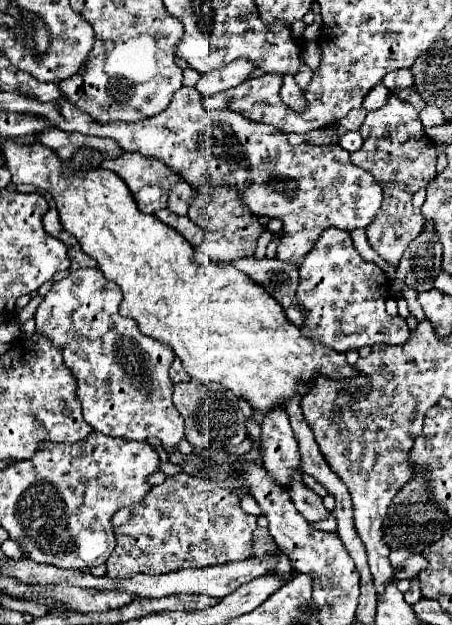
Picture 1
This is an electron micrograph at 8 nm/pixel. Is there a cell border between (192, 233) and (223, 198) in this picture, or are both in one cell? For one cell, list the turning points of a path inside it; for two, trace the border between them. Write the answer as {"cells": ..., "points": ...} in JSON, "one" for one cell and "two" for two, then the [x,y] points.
{"cells":"two","points":[[188,215],[188,217],[195,224],[198,224],[204,230],[203,243],[198,248],[194,248]]}

